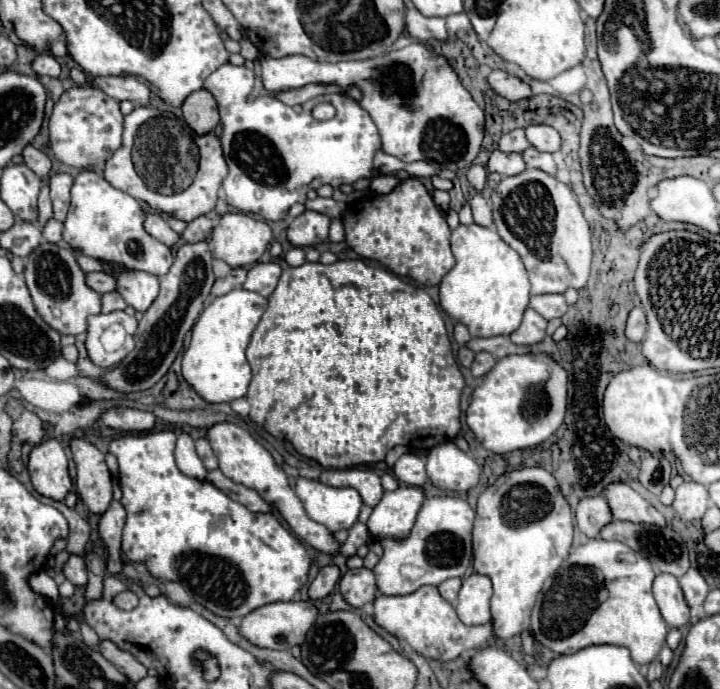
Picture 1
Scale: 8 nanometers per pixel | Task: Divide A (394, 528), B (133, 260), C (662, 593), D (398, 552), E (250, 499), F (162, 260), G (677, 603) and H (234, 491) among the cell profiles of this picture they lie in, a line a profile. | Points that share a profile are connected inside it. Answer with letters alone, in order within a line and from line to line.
A
B F
C G
D
E H

